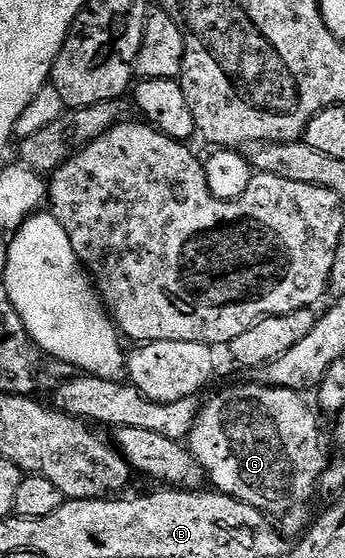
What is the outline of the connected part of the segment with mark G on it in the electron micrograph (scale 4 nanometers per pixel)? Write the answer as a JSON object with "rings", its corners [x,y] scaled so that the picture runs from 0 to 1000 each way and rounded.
{"rings":[[[719,683],[716,692],[670,692],[658,699],[661,713],[643,720],[641,715],[623,713],[612,722],[586,729],[577,751],[568,753],[565,763],[548,780],[548,805],[554,815],[565,819],[583,832],[591,851],[612,857],[609,869],[620,873],[638,885],[661,885],[687,896],[699,896],[710,903],[722,903],[733,910],[762,916],[777,925],[800,925],[797,921],[820,921],[829,914],[843,914],[852,907],[867,907],[875,900],[890,900],[913,885],[913,876],[928,876],[936,860],[936,844],[945,842],[954,826],[954,814],[936,808],[936,778],[925,772],[928,744],[887,720],[875,704],[849,699],[817,699],[814,695],[780,695],[777,692],[754,692],[751,686]]]}

